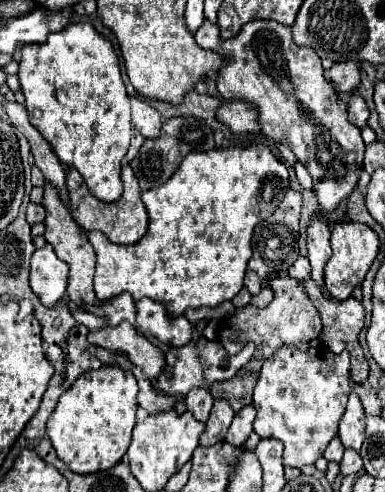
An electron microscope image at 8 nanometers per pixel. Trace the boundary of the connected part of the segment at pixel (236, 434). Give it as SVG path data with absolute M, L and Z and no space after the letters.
M252 404L244 406L244 408L234 416L234 420L232 420L232 424L230 424L230 430L228 430L228 434L226 434L226 442L230 442L232 446L244 444L244 442L248 440L248 436L252 434L252 430L254 430L254 428L252 428L254 420L256 420L256 410L254 410L254 406L252 406Z

